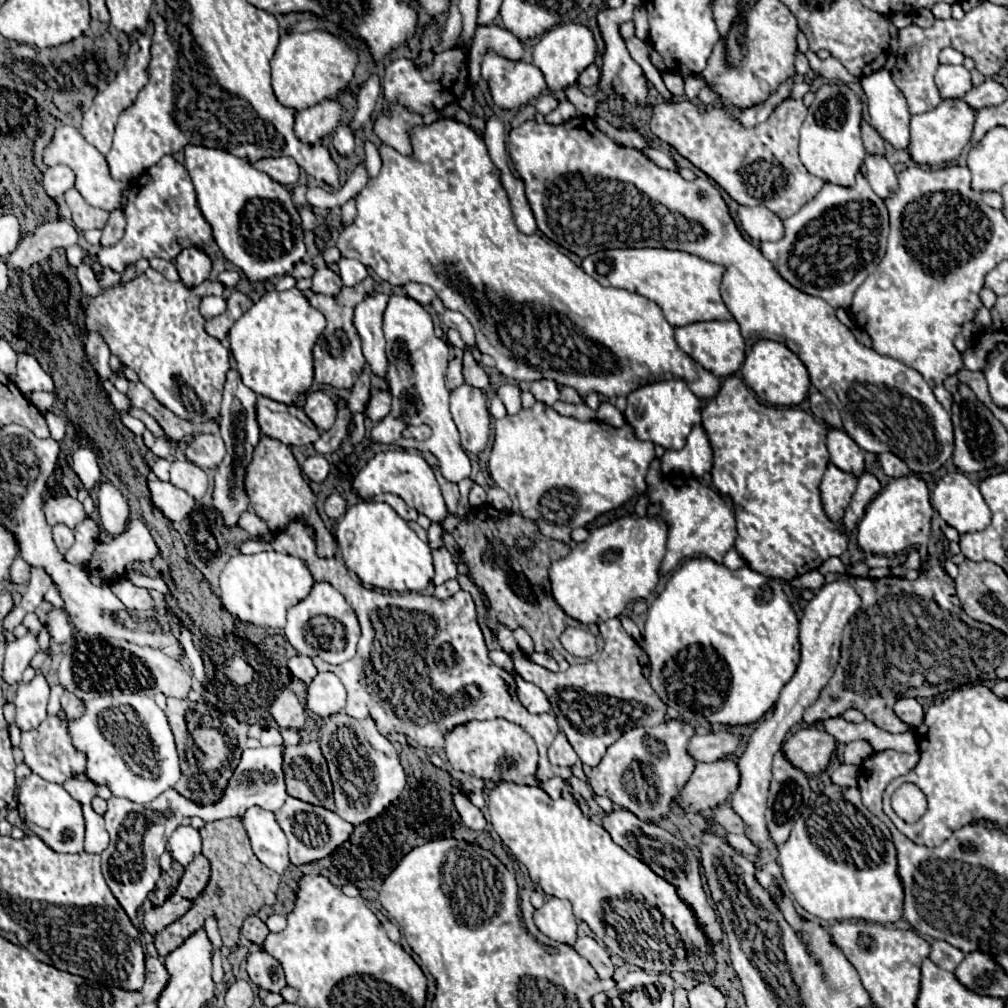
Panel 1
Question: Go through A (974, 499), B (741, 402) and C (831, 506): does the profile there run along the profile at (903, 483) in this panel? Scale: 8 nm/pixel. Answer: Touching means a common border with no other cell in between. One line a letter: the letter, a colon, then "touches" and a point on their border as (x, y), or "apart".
A: touches (930, 500)
B: touches (866, 506)
C: apart

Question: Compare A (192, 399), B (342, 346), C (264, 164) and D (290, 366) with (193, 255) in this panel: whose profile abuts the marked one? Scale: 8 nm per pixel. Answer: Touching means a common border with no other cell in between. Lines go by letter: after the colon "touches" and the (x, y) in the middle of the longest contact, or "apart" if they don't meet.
A: touches (194, 286)
B: apart
C: apart
D: apart

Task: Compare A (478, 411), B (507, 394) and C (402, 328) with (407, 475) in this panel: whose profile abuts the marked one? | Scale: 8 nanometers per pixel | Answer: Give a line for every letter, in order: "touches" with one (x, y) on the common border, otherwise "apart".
A: apart
B: apart
C: touches (411, 449)

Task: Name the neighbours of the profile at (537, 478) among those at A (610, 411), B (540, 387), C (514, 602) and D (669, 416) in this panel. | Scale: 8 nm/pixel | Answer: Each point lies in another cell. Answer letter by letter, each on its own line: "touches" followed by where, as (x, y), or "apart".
A: touches (609, 424)
B: touches (543, 403)
C: touches (539, 527)
D: touches (636, 436)

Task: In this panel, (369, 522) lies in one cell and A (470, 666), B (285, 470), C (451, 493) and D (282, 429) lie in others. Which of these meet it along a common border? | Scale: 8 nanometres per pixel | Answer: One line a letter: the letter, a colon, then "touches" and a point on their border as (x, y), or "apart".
A: touches (354, 575)
B: touches (336, 543)
C: apart
D: apart

